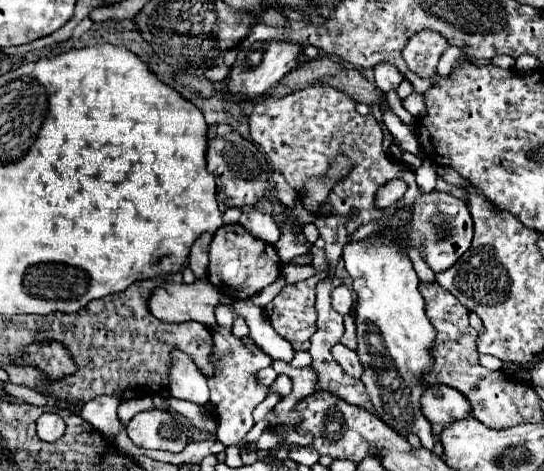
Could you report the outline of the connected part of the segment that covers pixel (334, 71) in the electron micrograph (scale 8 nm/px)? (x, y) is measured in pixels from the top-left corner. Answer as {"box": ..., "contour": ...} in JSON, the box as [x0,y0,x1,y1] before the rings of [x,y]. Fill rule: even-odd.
{"box":[267,55,387,107],"contour":[[[325,55],[325,57],[317,57],[317,59],[309,59],[309,61],[305,61],[301,67],[293,69],[291,73],[287,73],[287,75],[281,79],[281,83],[277,83],[277,87],[275,87],[267,97],[281,97],[281,95],[285,95],[285,93],[291,93],[293,89],[303,89],[305,85],[315,83],[315,81],[325,81],[327,85],[333,85],[333,87],[349,93],[355,101],[365,103],[365,105],[369,105],[369,107],[385,107],[385,103],[387,103],[385,93],[383,93],[383,91],[377,91],[377,87],[373,87],[373,83],[363,75],[361,69],[345,67],[343,63],[335,63],[335,61],[331,61],[331,57],[327,57],[327,55]]]}

